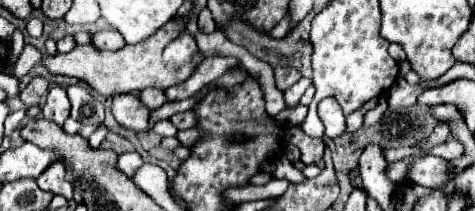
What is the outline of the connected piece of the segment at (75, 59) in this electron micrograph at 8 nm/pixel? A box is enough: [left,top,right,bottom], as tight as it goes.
[43,16,199,96]

